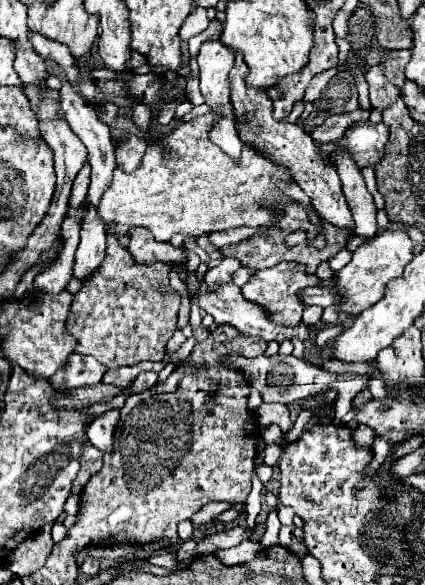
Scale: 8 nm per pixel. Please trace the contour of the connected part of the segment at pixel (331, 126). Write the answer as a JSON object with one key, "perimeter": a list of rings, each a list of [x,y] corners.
{"perimeter":[[[343,113],[343,115],[331,115],[329,119],[325,119],[325,123],[321,123],[319,127],[315,127],[315,131],[311,131],[311,139],[319,145],[323,143],[329,143],[329,137],[331,139],[339,139],[347,127],[355,123],[353,115],[351,113]]]}

